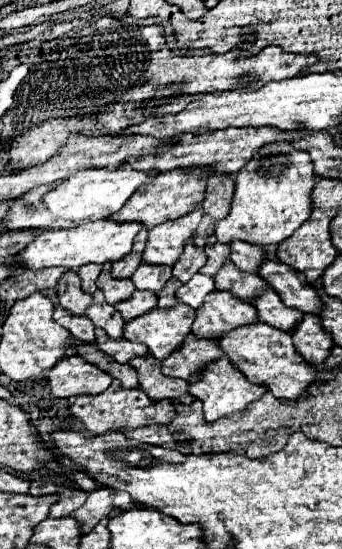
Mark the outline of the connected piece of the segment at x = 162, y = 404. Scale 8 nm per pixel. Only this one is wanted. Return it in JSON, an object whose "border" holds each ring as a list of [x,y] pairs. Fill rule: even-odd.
{"border":[[[116,379],[112,381],[112,385],[94,397],[76,397],[74,405],[70,405],[70,417],[80,419],[86,427],[88,433],[92,435],[104,435],[108,431],[118,431],[118,429],[136,429],[142,425],[164,425],[170,423],[174,417],[174,407],[172,401],[162,399],[162,401],[152,401],[142,389],[124,389]]]}

